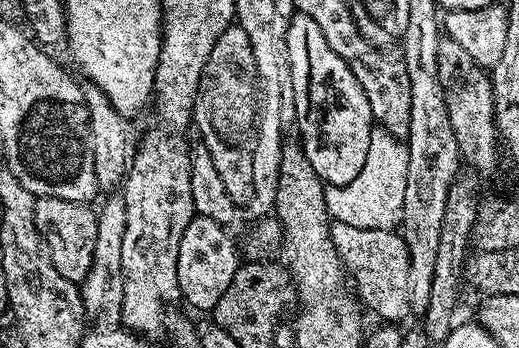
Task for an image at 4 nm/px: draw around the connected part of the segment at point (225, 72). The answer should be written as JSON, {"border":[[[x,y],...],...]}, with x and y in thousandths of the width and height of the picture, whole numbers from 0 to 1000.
{"border":[[[449,72],[432,86],[420,118],[412,118],[412,141],[405,141],[405,164],[397,164],[366,342],[374,365],[385,374],[383,397],[397,428],[405,428],[405,451],[412,451],[412,486],[420,486],[420,509],[428,509],[435,555],[459,589],[480,583],[489,555],[495,310],[495,216],[482,115],[466,80]]]}

